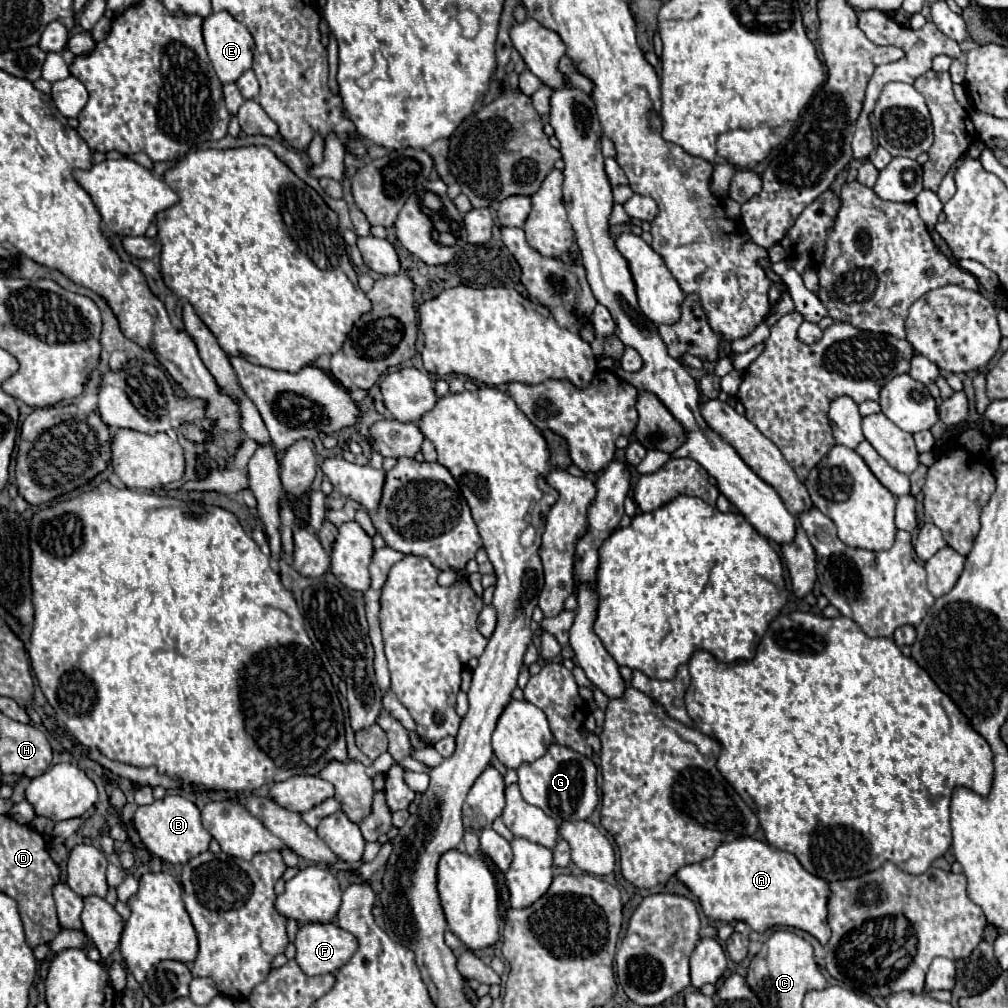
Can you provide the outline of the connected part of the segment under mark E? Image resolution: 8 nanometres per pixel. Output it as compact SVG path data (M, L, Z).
M227 11L213 13L203 19L203 37L205 37L205 47L207 47L209 59L213 63L213 69L223 85L235 83L245 71L251 69L255 41L251 37L251 33L247 31L247 27L241 21L233 19Z

